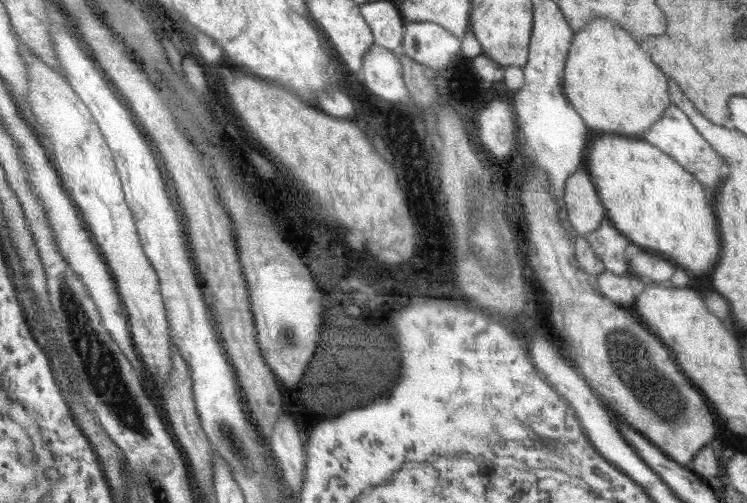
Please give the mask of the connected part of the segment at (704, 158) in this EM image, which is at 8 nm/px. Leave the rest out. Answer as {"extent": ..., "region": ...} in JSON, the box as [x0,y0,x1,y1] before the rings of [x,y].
{"extent":[642,106,727,193],"region":[[[670,106],[652,128],[643,134],[642,138],[665,151],[672,159],[682,163],[682,166],[685,166],[690,174],[697,175],[697,179],[712,192],[716,193],[720,189],[721,182],[724,181],[727,173],[727,166],[722,159],[722,154],[718,154],[717,150],[714,150],[711,144],[706,142],[704,135],[678,106]]]}

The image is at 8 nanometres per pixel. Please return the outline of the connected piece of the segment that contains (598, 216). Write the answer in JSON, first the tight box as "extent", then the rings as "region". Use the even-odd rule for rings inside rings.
{"extent":[564,171,607,237],"region":[[[578,171],[570,176],[566,182],[564,199],[569,222],[581,237],[596,230],[607,218],[607,210],[586,172]]]}

